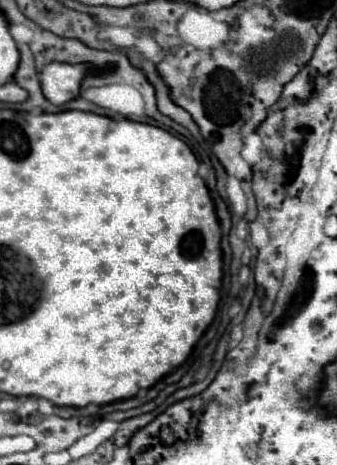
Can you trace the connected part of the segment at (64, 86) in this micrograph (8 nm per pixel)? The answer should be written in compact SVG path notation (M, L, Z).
M52 62L44 66L40 72L40 84L42 84L42 94L56 106L78 98L80 92L80 82L84 78L86 64L62 64L62 62Z

